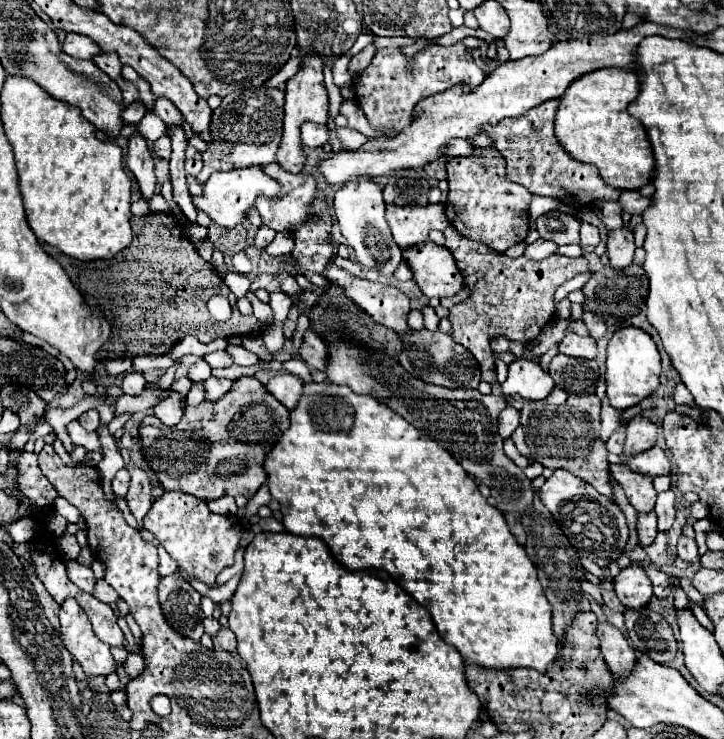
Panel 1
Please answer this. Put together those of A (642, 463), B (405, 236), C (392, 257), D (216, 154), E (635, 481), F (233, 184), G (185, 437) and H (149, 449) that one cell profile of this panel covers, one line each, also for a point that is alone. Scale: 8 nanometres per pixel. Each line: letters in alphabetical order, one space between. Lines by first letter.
A
B
C
D
E
F
G H

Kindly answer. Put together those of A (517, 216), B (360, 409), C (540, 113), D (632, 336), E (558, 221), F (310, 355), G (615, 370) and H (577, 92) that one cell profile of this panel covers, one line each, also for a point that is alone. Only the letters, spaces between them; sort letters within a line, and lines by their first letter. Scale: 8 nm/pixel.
A
B
C
D G
E
F
H

